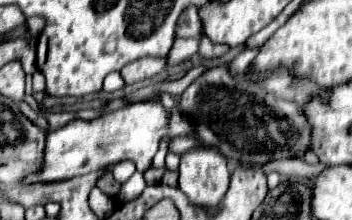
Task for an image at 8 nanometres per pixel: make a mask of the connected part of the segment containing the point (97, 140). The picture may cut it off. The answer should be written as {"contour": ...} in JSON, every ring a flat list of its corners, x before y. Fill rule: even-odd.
{"contour":[[149,99,131,103,91,121,73,119,65,127,47,135,43,169,41,173,29,177,27,183,71,179,77,175,87,175,91,171,99,171,111,163,119,163,125,159,133,161,137,165,137,171,145,173,163,137,173,139,179,135,189,135,191,129,195,129,195,125,191,125,191,117,183,117,183,113,179,113,179,101,175,101,171,111,167,111,159,101]]}

